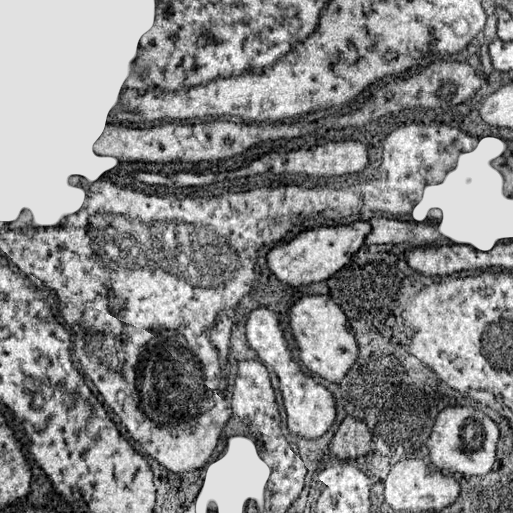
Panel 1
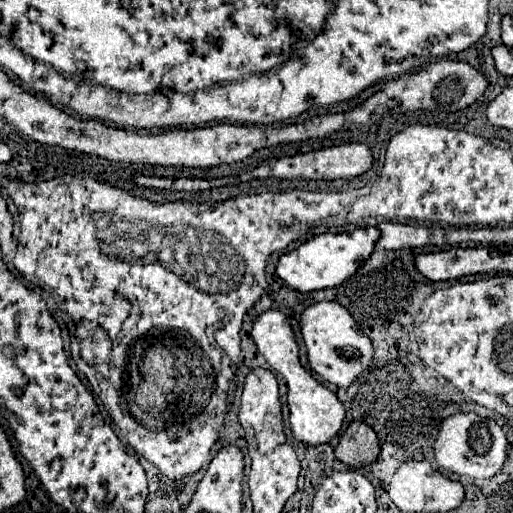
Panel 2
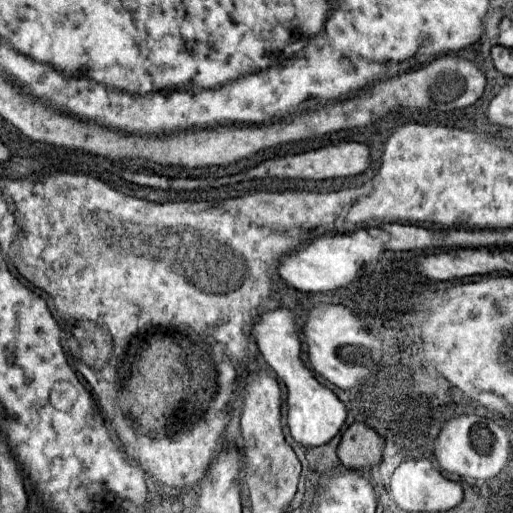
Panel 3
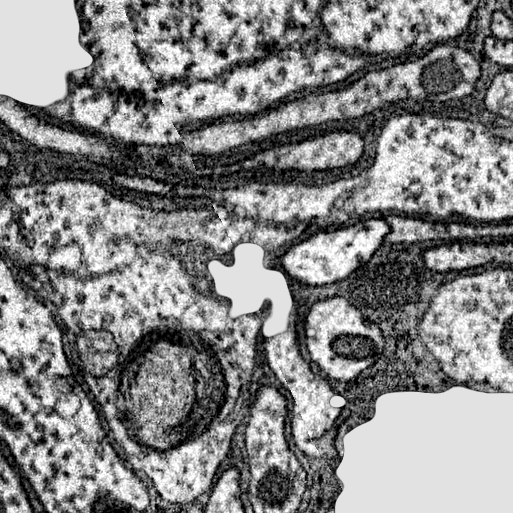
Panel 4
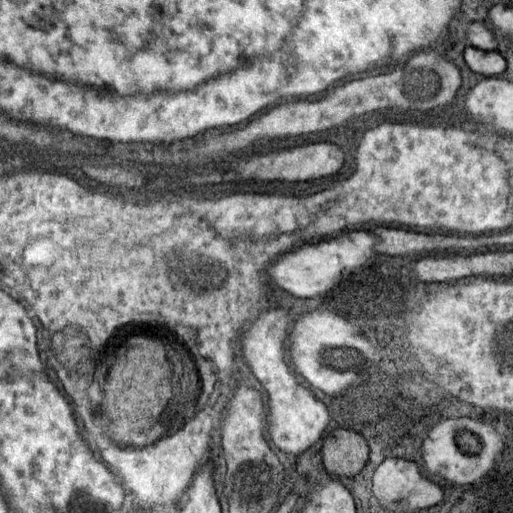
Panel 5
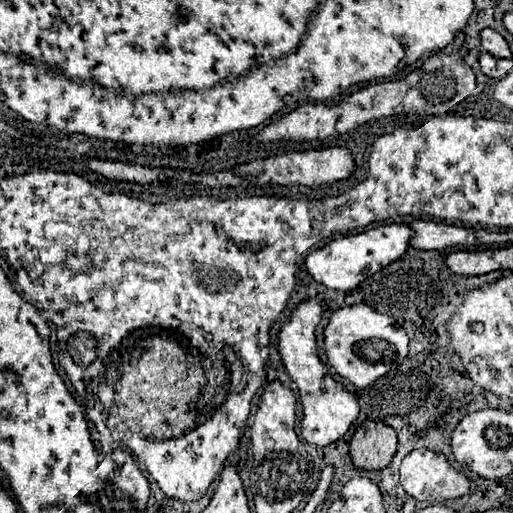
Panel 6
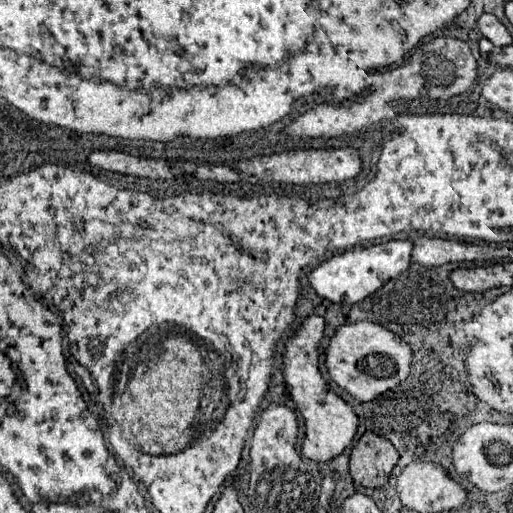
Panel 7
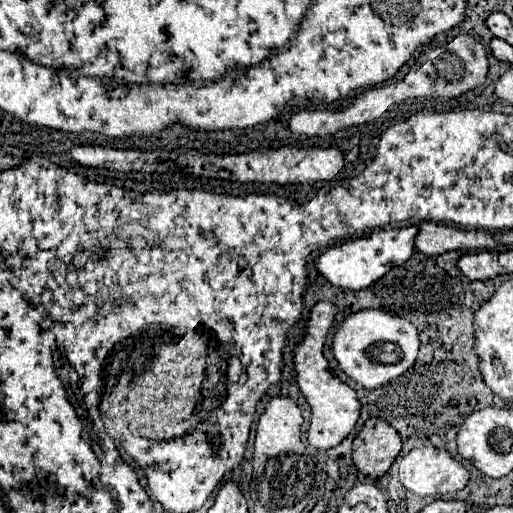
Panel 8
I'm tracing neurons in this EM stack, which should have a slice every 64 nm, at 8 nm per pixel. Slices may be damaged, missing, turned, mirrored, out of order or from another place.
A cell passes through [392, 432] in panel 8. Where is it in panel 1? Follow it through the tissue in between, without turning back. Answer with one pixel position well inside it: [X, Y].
[353, 440]

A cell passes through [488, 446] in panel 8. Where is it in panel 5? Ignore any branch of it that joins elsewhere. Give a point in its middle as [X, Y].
[460, 450]

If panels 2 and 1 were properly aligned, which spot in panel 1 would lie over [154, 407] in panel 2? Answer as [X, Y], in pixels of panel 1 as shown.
[159, 411]

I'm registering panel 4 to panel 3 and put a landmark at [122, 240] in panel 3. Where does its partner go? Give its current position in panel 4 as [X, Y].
[127, 249]

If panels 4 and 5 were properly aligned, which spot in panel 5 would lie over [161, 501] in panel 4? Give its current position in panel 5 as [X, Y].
[136, 496]

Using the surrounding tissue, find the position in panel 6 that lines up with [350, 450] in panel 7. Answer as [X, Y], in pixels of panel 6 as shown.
[352, 436]

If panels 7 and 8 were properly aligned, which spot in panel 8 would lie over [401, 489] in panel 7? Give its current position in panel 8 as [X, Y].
[403, 474]

